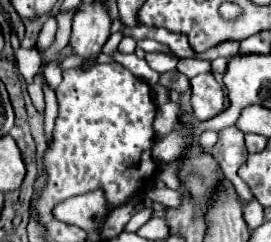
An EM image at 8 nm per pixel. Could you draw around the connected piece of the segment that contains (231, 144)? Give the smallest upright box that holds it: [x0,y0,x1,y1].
[211,127,254,201]

